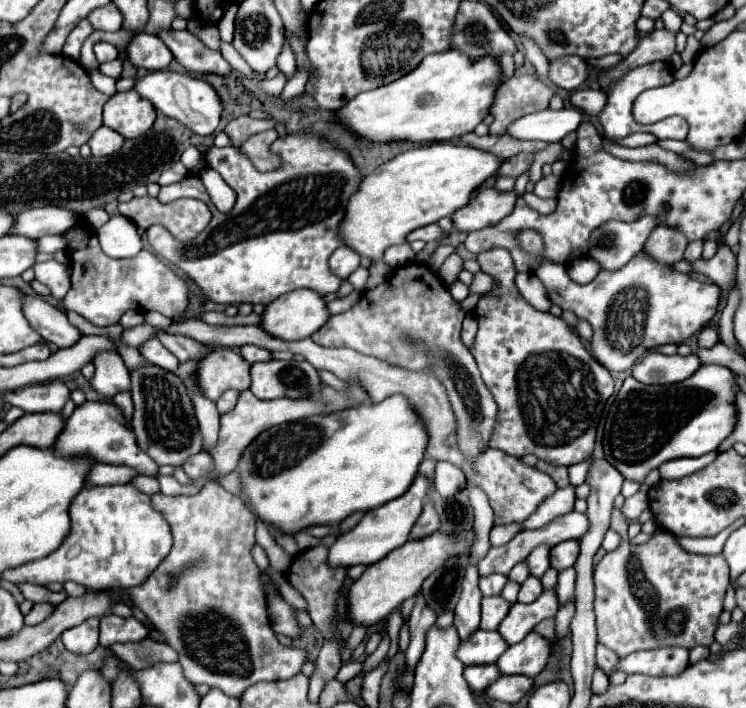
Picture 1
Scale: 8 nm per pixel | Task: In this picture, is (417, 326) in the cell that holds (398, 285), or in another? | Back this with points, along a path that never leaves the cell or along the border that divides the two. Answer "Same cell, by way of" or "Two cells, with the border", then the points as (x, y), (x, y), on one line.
Same cell, by way of (412, 326)

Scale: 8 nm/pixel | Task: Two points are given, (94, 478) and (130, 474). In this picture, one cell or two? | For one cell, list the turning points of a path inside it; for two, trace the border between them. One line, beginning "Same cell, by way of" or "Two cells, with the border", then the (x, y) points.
Same cell, by way of (112, 474)

